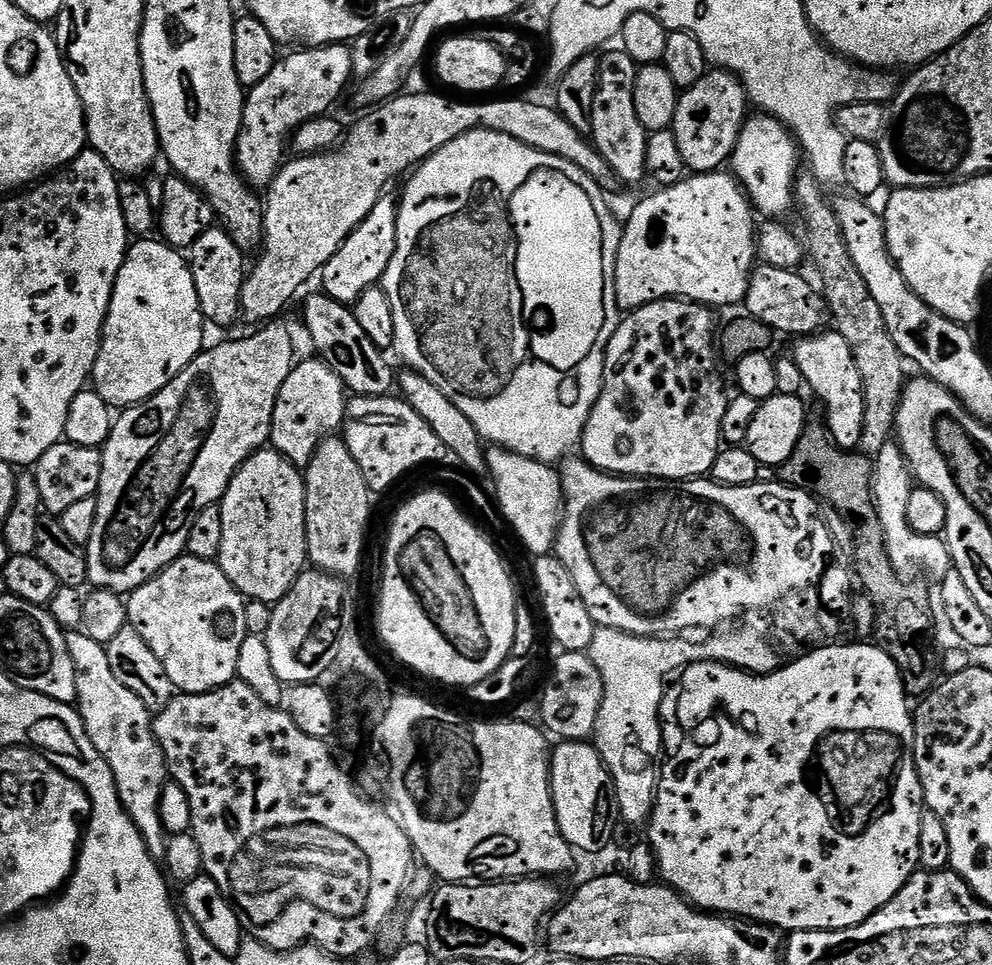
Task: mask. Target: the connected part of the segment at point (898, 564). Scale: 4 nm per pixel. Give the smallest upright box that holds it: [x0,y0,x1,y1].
[872,443,953,582]

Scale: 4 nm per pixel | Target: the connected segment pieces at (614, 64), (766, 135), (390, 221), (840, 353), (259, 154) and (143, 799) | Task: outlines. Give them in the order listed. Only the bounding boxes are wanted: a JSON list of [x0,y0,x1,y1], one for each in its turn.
[[590,50,648,184],[730,114,802,218],[322,196,398,306],[790,330,866,450],[236,43,353,190],[67,630,170,862]]

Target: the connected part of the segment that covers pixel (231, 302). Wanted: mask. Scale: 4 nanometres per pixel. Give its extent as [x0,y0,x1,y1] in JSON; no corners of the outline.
[190,226,246,328]

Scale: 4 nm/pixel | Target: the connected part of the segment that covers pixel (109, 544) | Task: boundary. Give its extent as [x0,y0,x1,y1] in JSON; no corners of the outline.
[86,322,297,594]

